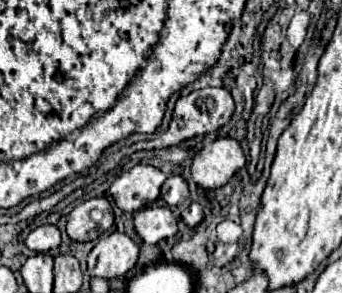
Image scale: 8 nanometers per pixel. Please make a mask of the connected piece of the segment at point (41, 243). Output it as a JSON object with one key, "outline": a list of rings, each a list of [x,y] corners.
{"outline":[[[42,225],[26,237],[26,247],[30,251],[50,251],[60,245],[60,231],[54,225]]]}

